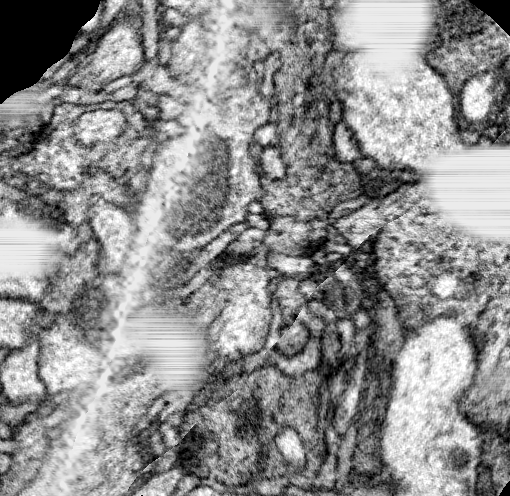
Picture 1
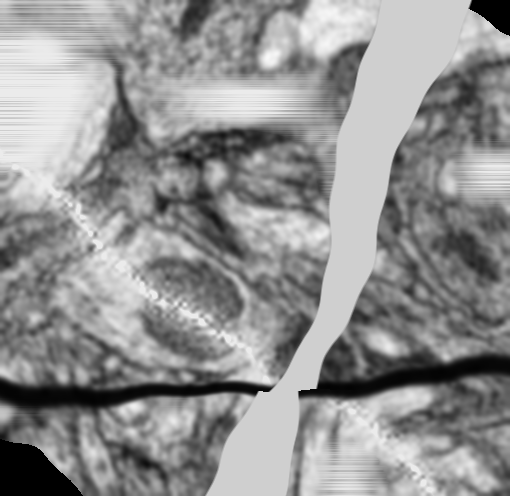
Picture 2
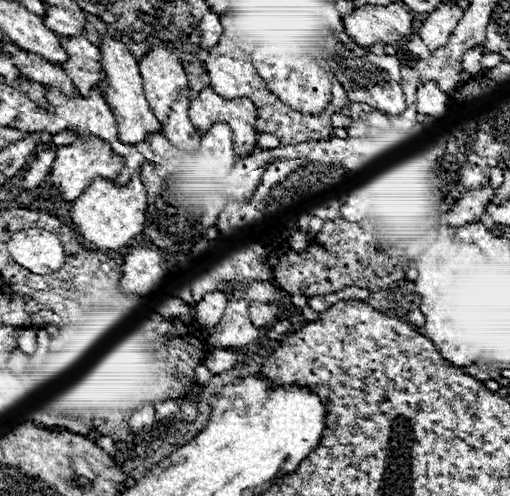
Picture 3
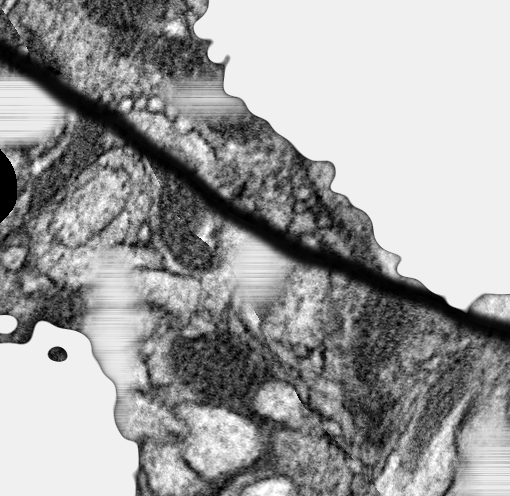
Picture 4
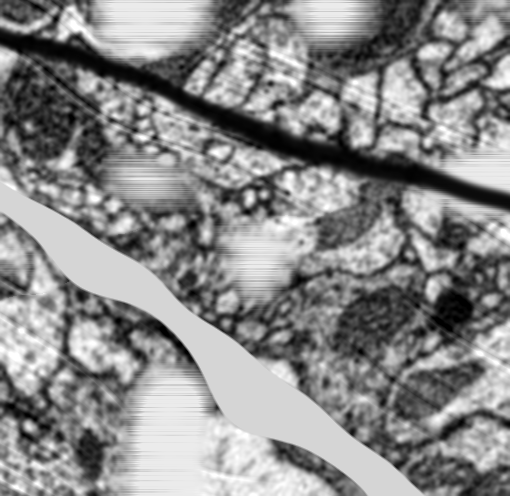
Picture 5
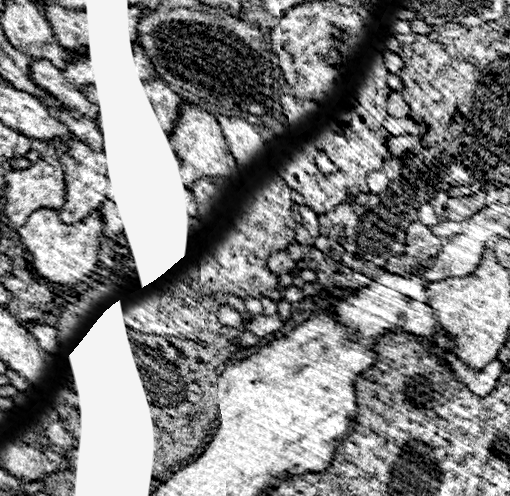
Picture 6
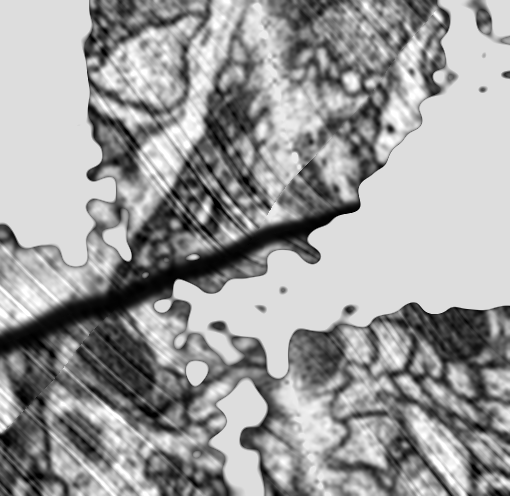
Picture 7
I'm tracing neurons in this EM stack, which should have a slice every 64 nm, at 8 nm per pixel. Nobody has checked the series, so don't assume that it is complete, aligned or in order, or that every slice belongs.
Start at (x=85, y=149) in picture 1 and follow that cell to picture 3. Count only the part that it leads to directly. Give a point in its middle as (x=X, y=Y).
(x=231, y=69)

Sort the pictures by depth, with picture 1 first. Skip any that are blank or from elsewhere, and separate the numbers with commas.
1, 2, 3, 4, 5, 6, 7

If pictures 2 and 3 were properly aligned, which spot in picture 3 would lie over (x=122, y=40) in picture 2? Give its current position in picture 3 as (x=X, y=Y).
(x=458, y=389)

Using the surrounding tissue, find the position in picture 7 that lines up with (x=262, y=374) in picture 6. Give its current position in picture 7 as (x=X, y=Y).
(x=98, y=277)

